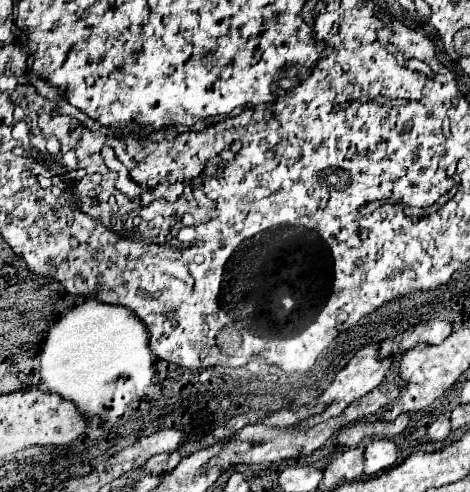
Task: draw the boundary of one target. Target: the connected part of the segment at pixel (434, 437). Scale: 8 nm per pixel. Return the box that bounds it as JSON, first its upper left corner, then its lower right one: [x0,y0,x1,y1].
[427,416,449,442]

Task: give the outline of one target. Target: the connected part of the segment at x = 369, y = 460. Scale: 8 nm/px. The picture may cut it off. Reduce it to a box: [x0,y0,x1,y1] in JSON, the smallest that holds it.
[365,438,397,476]

